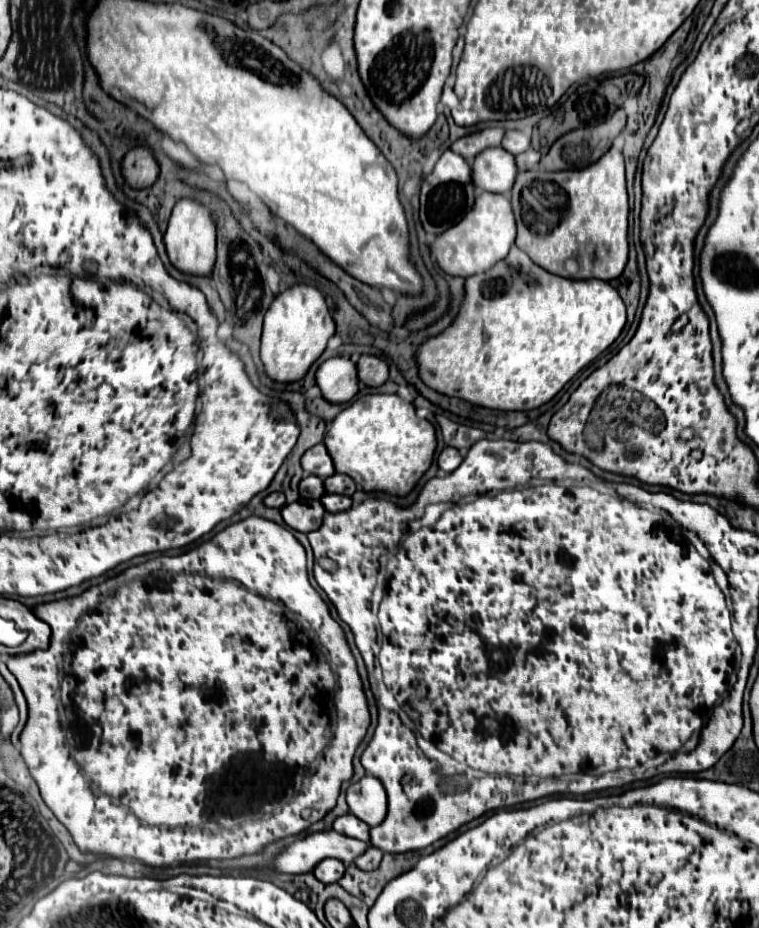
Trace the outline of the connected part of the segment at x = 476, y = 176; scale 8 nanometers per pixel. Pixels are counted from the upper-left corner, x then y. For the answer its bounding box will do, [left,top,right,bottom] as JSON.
[472,147,516,195]

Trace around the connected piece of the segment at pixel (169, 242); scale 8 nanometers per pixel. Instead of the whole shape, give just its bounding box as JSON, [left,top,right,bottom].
[164,199,216,277]

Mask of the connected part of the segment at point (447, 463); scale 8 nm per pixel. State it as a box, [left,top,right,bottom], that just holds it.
[438,447,462,473]

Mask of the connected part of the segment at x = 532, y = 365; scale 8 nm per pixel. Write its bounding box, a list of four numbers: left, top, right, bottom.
[414,247,626,411]

